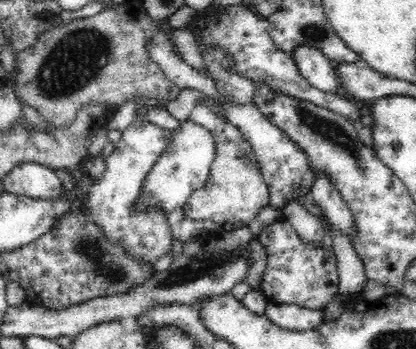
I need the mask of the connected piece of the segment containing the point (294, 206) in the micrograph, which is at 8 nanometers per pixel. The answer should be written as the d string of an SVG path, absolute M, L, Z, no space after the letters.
M296 199L291 200L282 209L282 214L290 220L290 225L296 229L296 233L300 234L304 242L312 241L320 246L327 246L329 243L330 246L321 220L310 214L308 209Z

